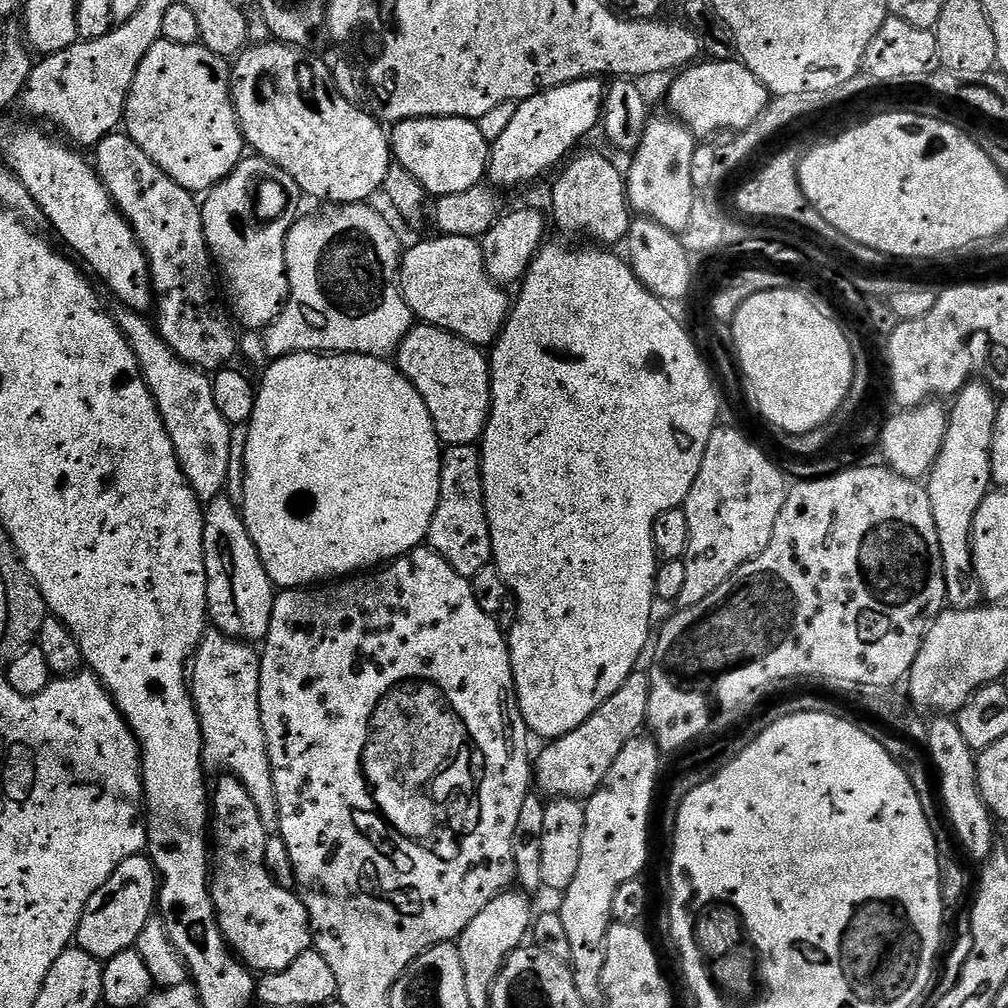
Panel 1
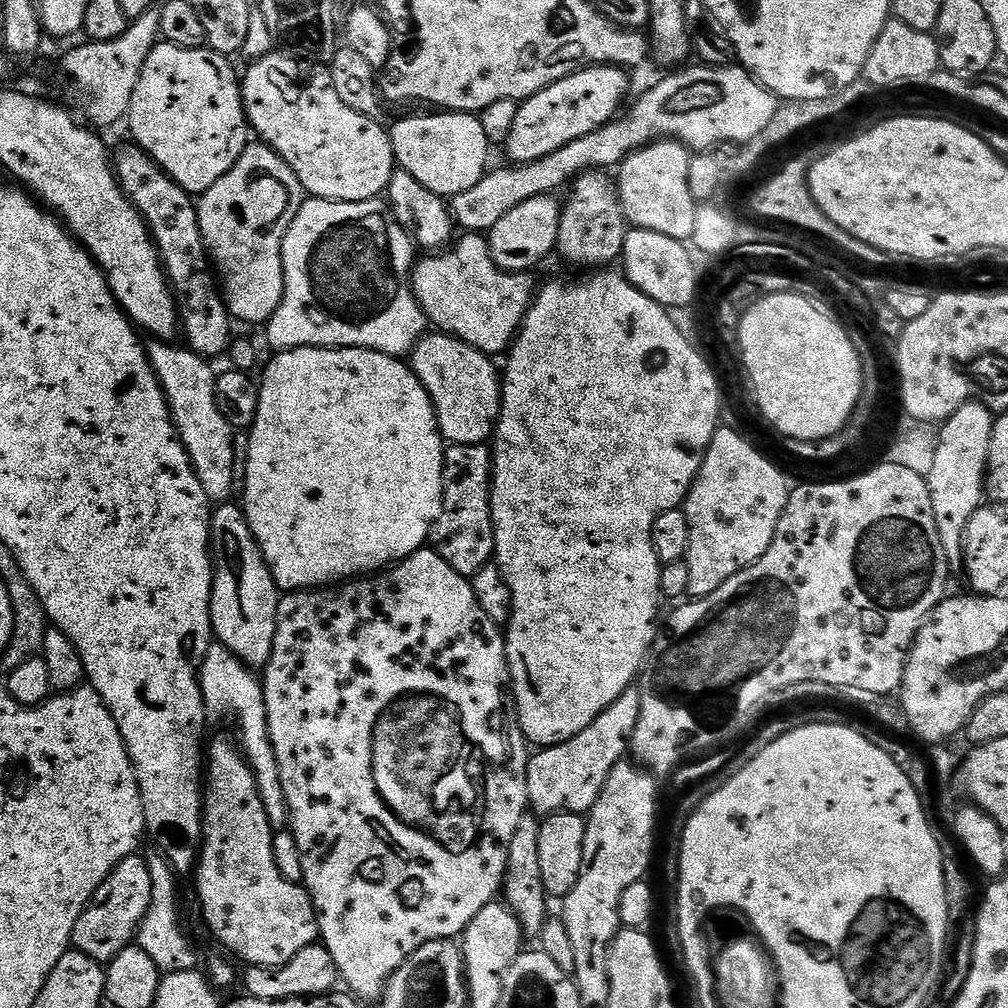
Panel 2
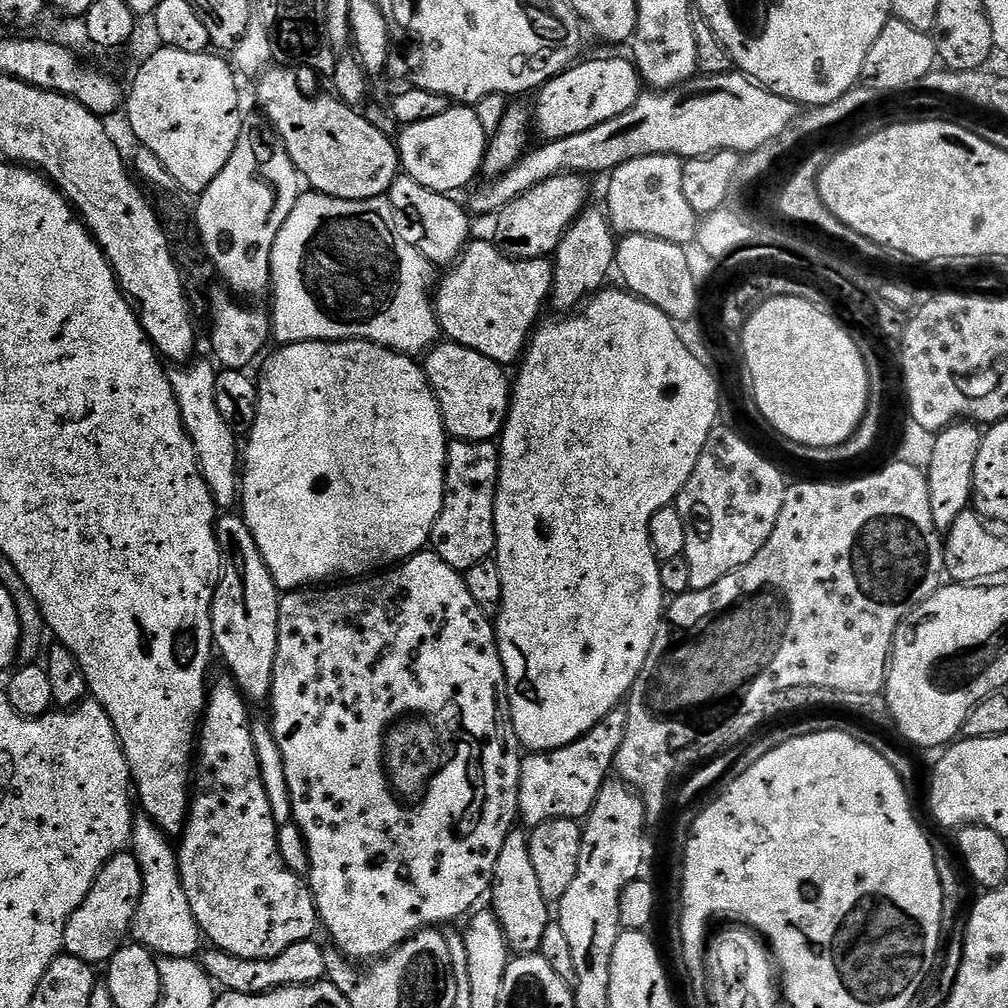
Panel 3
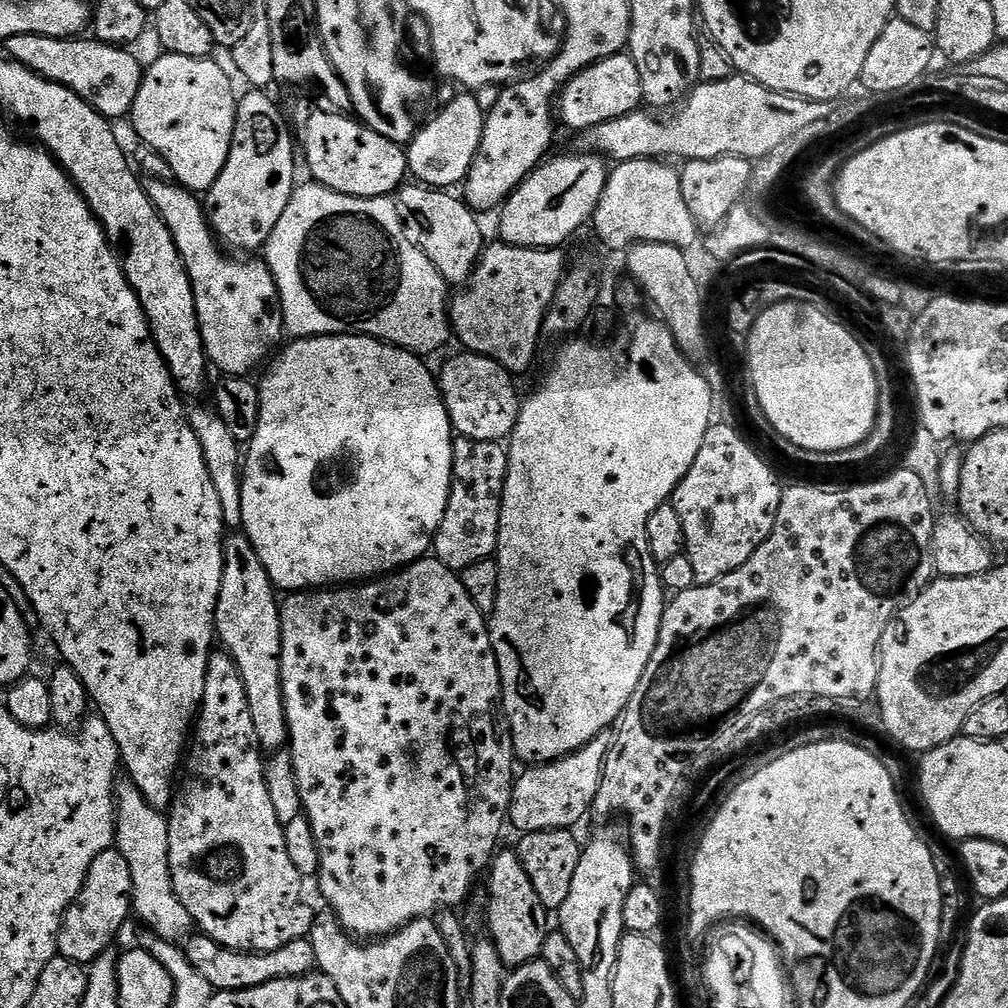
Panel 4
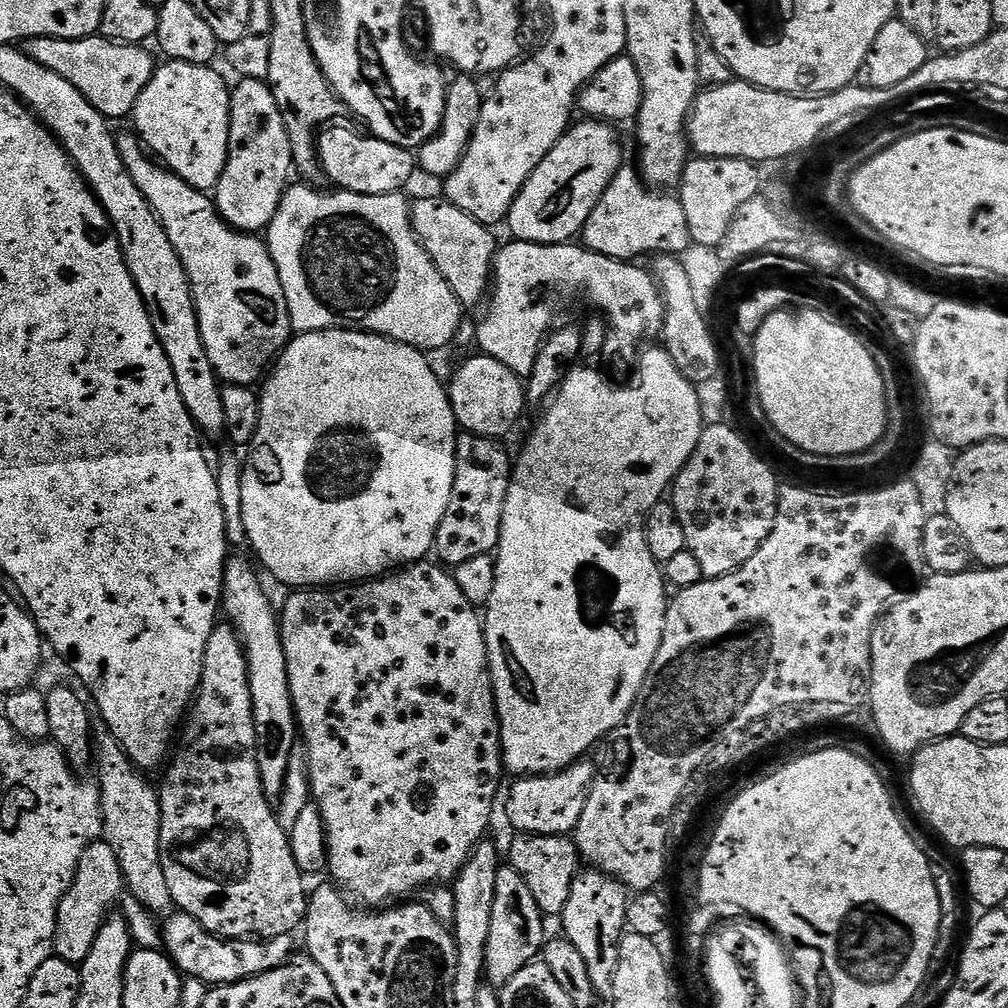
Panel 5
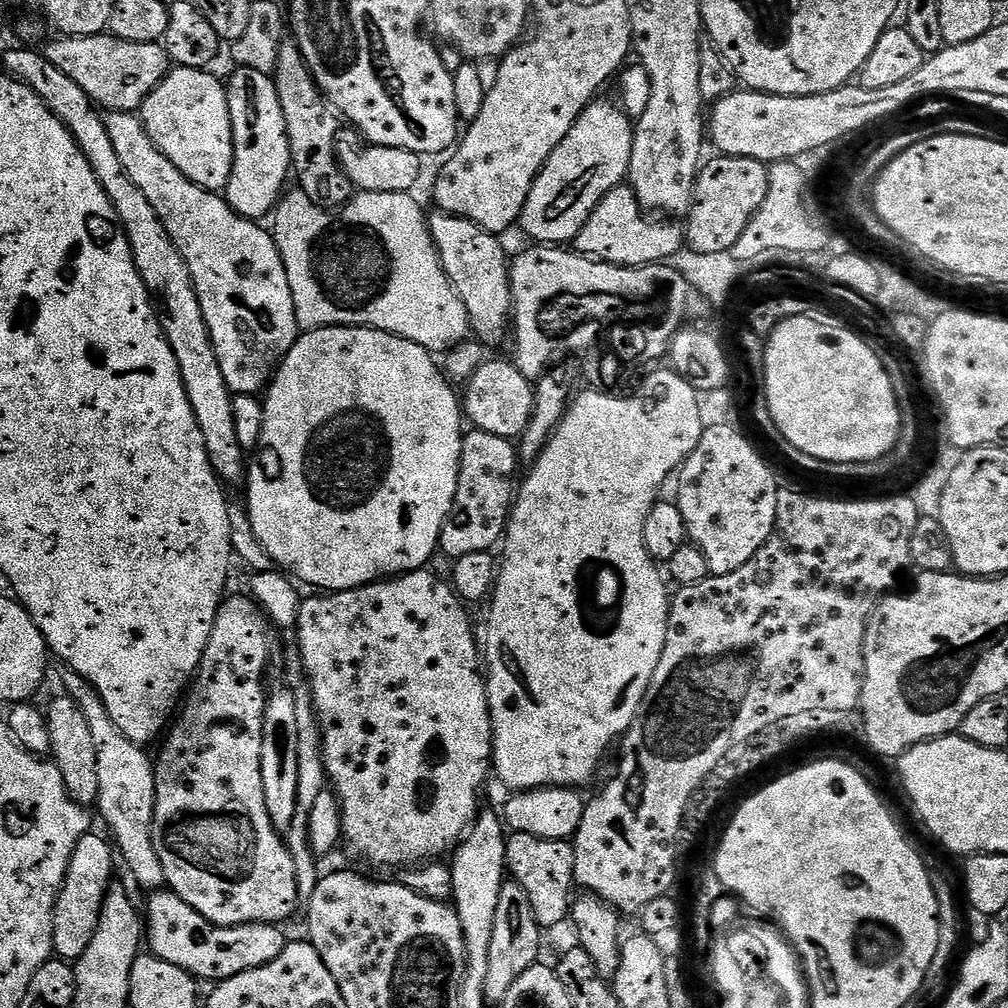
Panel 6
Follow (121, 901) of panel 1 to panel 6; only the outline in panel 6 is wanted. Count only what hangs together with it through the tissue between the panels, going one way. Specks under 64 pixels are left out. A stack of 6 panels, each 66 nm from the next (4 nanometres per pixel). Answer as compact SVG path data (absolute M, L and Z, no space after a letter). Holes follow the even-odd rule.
M89 830L78 842L78 846L74 846L74 854L70 858L66 878L54 906L52 950L65 962L75 962L82 954L86 954L86 946L90 946L90 938L94 938L94 930L98 930L98 914L102 914L102 902L106 898L108 887L114 882L114 848L108 840L107 842L102 837L95 836L95 831Z

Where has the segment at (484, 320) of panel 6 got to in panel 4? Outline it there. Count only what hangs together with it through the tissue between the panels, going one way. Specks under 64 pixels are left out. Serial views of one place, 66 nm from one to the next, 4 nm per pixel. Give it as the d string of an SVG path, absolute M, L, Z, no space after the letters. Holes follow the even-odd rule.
M408 182L395 193L394 199L404 239L423 250L446 283L450 286L464 286L472 278L472 271L486 247L486 239L476 221L479 220L477 213L459 195L452 194L448 190Z

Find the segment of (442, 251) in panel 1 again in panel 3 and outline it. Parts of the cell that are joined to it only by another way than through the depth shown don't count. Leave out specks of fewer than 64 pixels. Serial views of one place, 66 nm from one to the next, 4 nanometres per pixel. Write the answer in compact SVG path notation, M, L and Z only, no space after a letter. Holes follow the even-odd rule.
M473 239L455 264L447 269L444 281L439 281L434 292L436 317L440 331L451 343L478 350L486 358L501 366L515 365L523 357L534 329L541 319L540 311L546 308L552 295L551 259L514 260L504 255L491 239Z

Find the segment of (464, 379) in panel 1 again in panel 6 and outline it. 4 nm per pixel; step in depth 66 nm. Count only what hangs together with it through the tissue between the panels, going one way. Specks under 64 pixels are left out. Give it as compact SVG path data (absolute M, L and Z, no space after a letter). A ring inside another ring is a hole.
M485 359L484 363L474 370L474 374L466 383L462 392L462 412L472 423L473 429L486 434L498 434L502 438L512 440L518 438L526 430L526 422L530 422L530 414L534 410L533 381L521 374L511 359Z

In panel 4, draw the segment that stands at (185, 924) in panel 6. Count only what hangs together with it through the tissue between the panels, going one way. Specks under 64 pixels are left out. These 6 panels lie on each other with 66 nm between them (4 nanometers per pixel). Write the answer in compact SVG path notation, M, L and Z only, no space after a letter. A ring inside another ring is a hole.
M192 934L186 940L188 960L206 982L210 982L213 990L233 992L246 990L254 986L262 986L266 982L274 982L278 978L306 976L316 968L314 946L311 939L295 940L278 950L269 952L235 952L233 948L222 946L203 934Z

